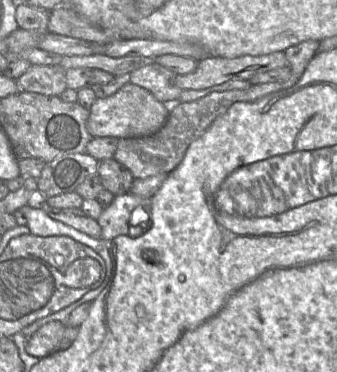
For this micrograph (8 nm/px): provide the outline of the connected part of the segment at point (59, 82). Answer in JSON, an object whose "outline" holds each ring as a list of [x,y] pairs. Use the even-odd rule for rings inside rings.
{"outline":[[[32,65],[16,80],[17,87],[20,92],[59,96],[67,89],[65,71],[58,65]]]}

